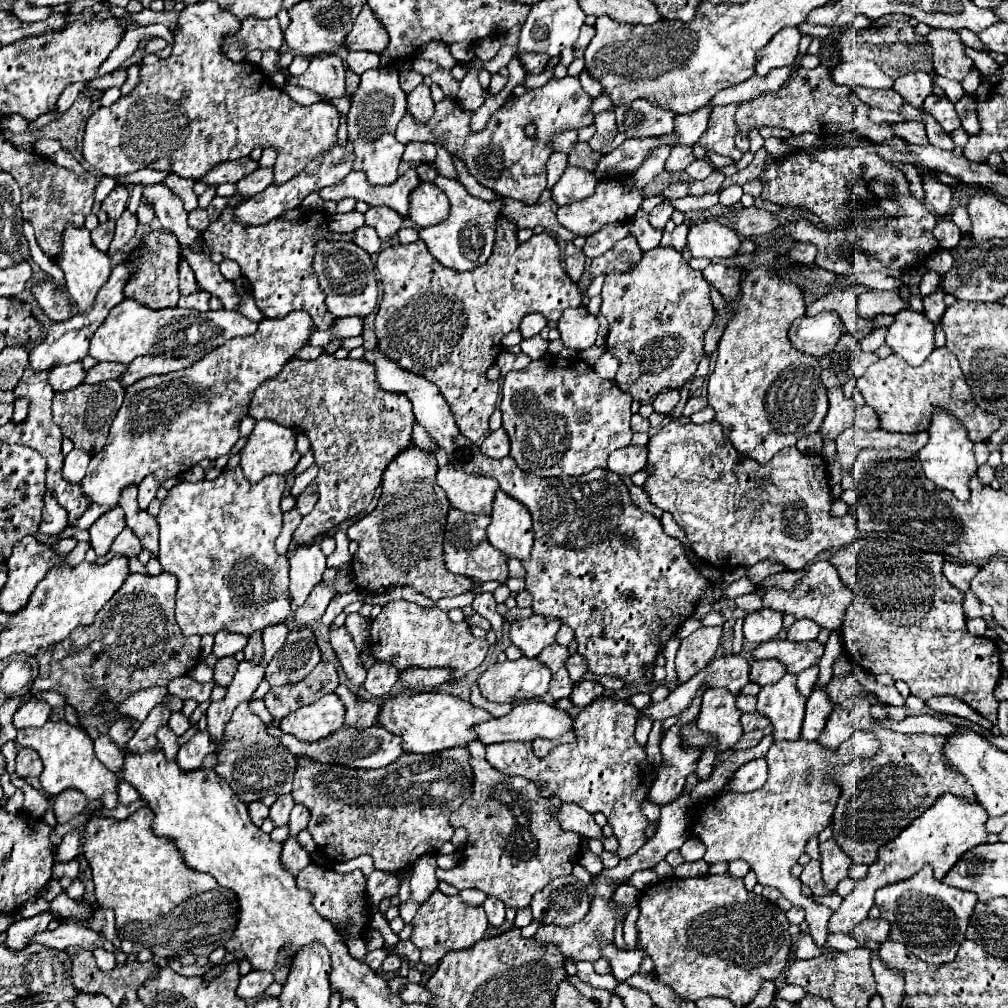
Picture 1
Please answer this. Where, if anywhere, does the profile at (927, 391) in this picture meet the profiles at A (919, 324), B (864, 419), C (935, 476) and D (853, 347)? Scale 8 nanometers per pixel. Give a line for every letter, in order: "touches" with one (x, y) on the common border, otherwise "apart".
A: touches (910, 364)
B: touches (875, 413)
C: touches (955, 418)
D: touches (867, 368)

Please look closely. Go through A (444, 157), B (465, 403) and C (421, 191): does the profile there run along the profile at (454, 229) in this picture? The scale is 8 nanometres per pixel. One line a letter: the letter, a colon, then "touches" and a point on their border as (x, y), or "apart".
A: touches (447, 176)
B: touches (454, 268)
C: touches (449, 204)

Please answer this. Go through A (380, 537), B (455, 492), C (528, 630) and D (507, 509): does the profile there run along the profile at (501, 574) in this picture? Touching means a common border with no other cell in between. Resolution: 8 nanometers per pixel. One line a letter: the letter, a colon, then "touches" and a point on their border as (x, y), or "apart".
A: touches (443, 554)
B: touches (469, 513)
C: apart
D: touches (491, 543)

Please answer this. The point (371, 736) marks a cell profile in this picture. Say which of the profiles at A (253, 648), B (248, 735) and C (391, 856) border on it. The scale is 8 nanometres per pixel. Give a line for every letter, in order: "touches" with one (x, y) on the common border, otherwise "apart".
A: apart
B: touches (285, 747)
C: touches (347, 766)

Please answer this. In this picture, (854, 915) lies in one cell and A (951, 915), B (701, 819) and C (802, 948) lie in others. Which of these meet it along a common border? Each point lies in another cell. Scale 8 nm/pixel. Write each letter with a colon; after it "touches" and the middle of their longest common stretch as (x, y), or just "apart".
A: touches (908, 878)
B: touches (827, 923)
C: apart

